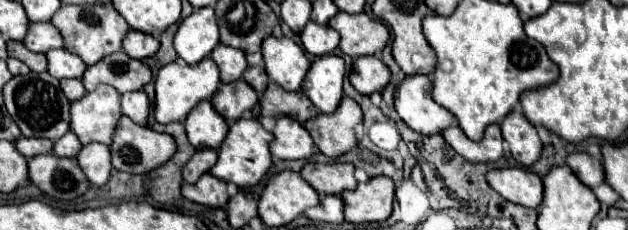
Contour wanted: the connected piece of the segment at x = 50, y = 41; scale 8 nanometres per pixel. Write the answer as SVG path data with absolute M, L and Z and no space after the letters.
M30 23L30 31L24 39L30 51L46 53L50 49L64 49L64 39L52 23Z

